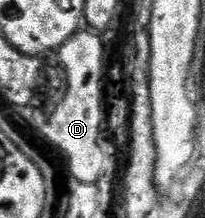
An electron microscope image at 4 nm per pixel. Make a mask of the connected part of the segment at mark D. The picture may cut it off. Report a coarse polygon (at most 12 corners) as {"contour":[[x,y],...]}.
{"contour":[[83,28],[56,51],[66,95],[46,138],[78,182],[110,166],[102,125],[103,35]]}

